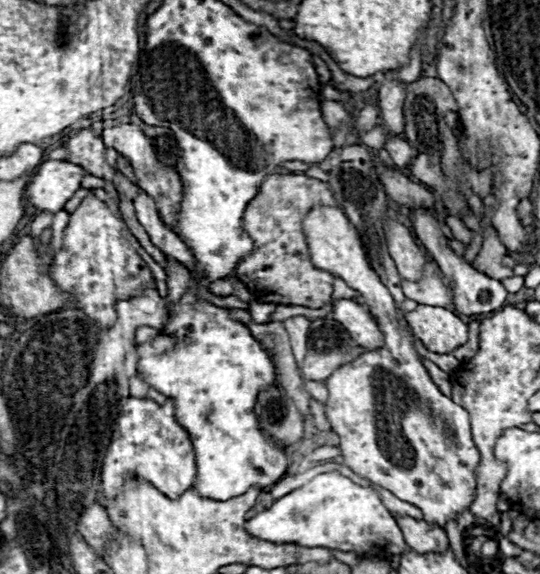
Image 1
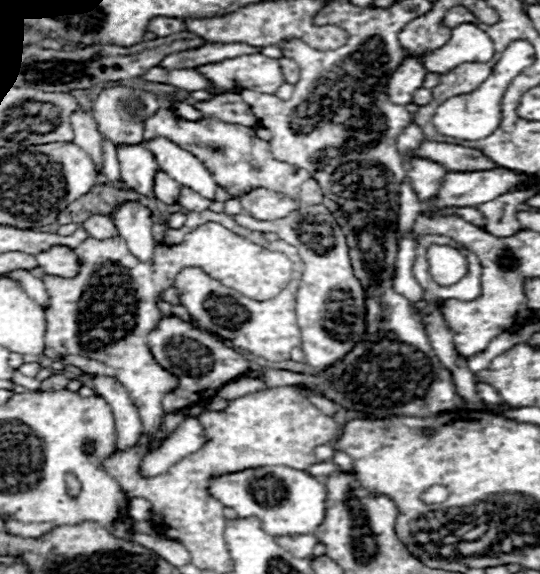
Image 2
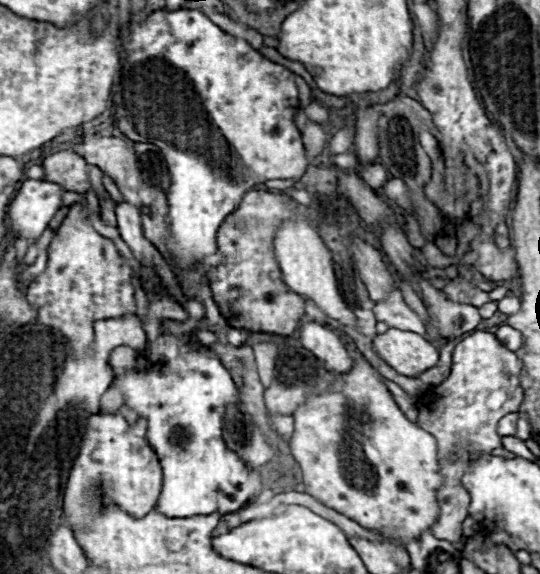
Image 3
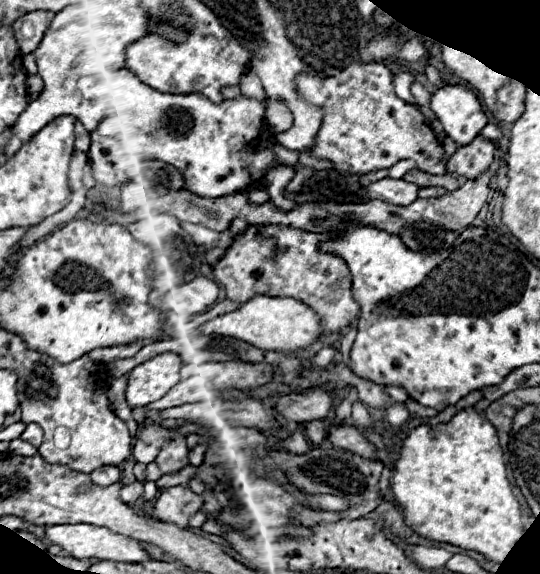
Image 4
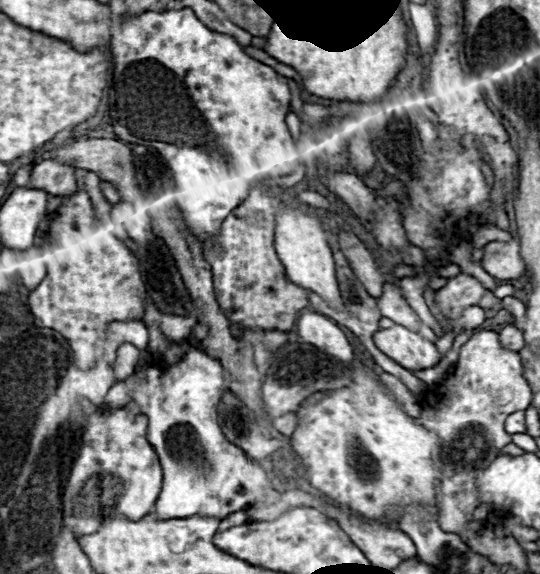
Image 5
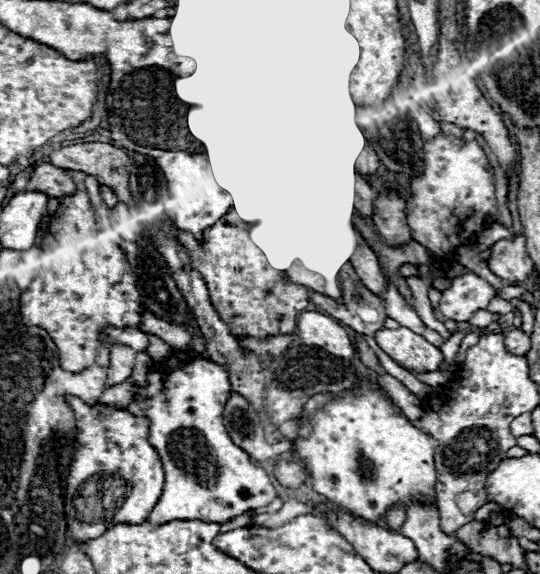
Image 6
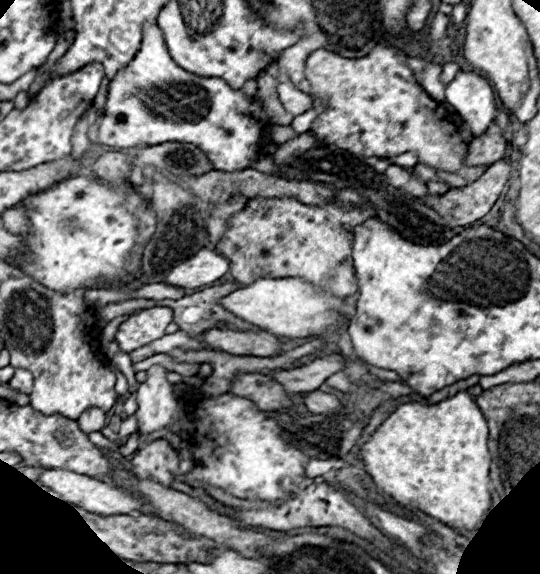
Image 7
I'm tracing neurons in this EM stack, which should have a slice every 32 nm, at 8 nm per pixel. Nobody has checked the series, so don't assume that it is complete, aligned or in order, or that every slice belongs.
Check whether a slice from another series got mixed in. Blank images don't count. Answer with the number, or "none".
2

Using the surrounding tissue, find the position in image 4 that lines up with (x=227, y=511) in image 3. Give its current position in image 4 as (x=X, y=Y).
(x=93, y=141)

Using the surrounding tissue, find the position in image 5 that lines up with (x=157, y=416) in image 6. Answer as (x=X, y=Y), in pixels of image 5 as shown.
(x=154, y=413)

